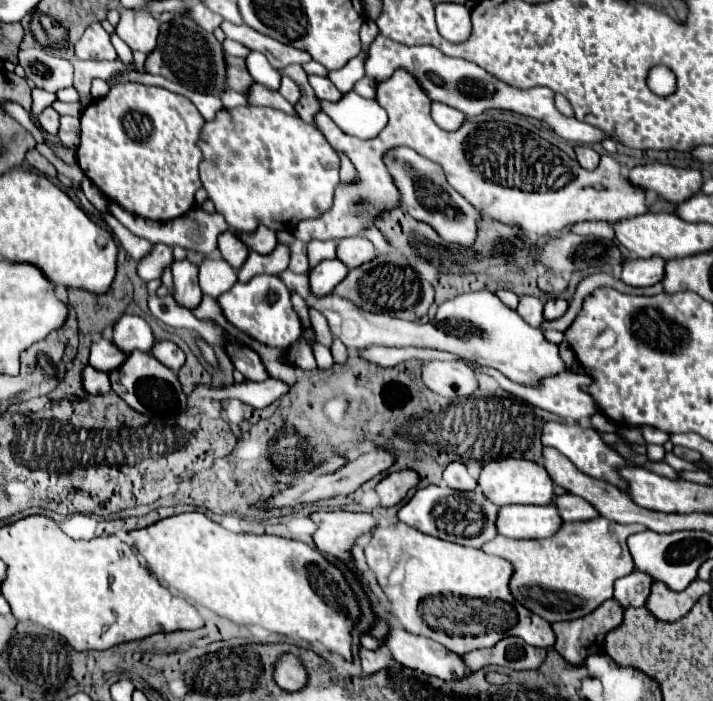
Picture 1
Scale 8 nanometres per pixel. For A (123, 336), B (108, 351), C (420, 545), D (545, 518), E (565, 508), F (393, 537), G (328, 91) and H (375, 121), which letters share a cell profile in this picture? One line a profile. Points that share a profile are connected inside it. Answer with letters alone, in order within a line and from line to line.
A
B
C F
D
E
G
H

